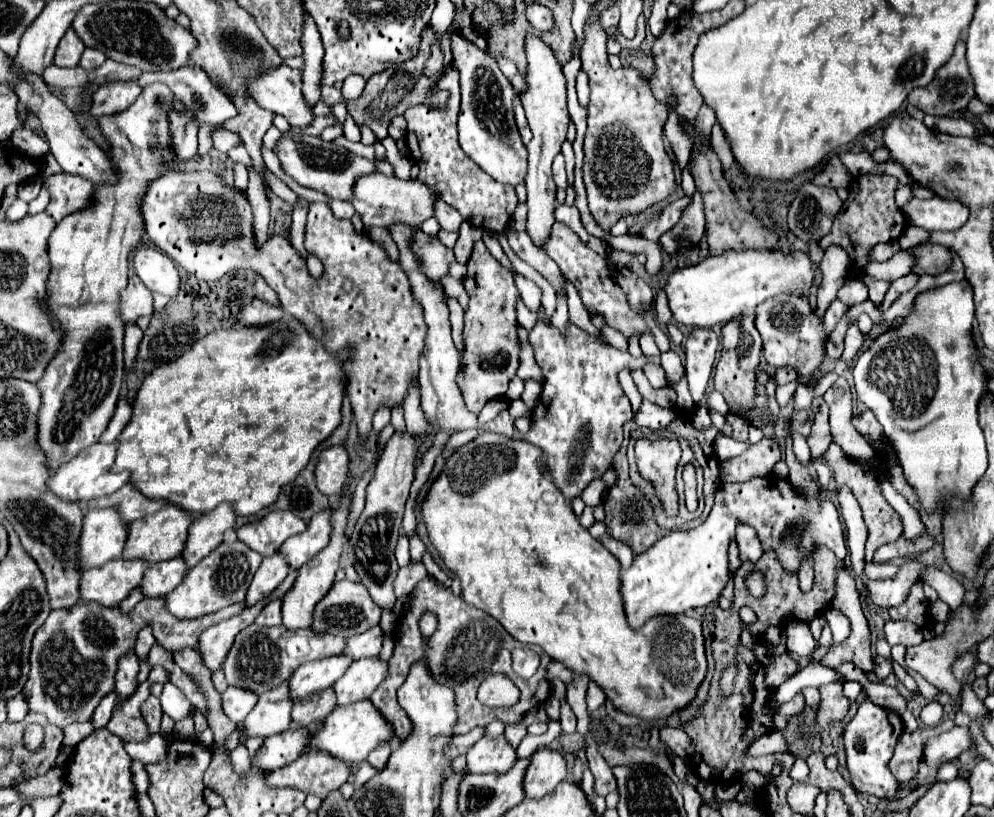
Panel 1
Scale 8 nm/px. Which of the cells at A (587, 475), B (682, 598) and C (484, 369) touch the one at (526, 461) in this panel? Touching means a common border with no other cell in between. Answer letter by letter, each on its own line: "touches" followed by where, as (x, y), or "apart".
A: touches (547, 467)
B: touches (648, 618)
C: apart

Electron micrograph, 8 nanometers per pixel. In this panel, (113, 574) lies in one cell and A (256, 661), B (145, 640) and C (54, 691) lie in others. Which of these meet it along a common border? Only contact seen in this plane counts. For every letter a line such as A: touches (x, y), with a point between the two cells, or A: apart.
A: apart
B: apart
C: touches (99, 603)

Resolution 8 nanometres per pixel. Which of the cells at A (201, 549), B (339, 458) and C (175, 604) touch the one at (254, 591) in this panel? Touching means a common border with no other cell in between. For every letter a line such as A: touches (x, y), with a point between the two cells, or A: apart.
A: apart
B: apart
C: touches (252, 578)

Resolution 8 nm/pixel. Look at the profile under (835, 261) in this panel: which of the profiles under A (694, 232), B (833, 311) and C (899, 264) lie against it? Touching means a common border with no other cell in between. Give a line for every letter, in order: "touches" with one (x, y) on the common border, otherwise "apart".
A: apart
B: touches (828, 305)
C: apart

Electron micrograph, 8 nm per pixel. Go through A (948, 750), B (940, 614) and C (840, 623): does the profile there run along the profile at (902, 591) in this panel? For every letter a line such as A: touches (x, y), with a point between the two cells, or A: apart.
A: apart
B: apart
C: apart

